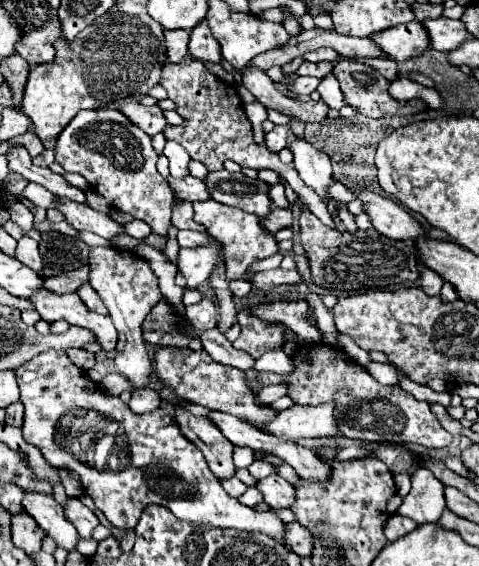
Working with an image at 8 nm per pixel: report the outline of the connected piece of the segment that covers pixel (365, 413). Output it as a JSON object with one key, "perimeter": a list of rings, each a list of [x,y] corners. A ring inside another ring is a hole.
{"perimeter":[[[298,345],[294,353],[296,371],[290,377],[280,377],[272,373],[258,373],[258,379],[262,385],[280,383],[286,381],[290,385],[288,395],[300,403],[300,405],[320,405],[324,401],[338,401],[340,403],[340,429],[342,435],[356,441],[388,441],[388,443],[418,443],[424,447],[440,449],[448,447],[452,441],[452,435],[444,431],[444,427],[438,423],[438,419],[432,415],[426,401],[414,399],[410,393],[406,393],[400,387],[386,387],[380,385],[364,367],[354,363],[344,351],[320,345],[320,349],[304,349],[304,345]]]}

